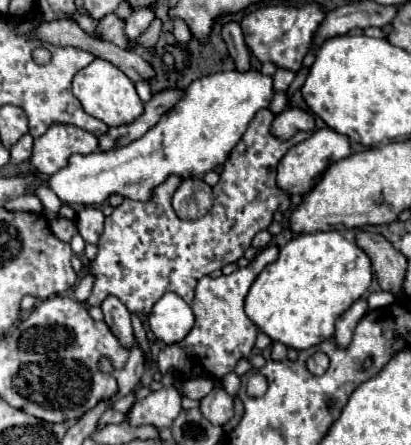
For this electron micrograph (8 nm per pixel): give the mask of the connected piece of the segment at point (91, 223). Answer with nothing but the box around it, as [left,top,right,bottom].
[77,207,105,243]

